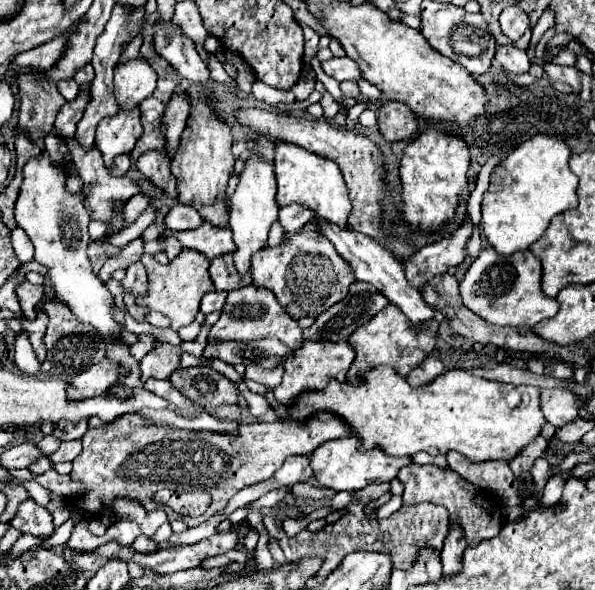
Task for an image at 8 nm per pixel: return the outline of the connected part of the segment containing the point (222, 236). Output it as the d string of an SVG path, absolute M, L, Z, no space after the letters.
M204 223L198 229L192 231L174 231L170 233L178 237L184 249L194 249L206 255L208 259L232 253L236 249L236 243L232 241L230 227L212 227L210 223Z

